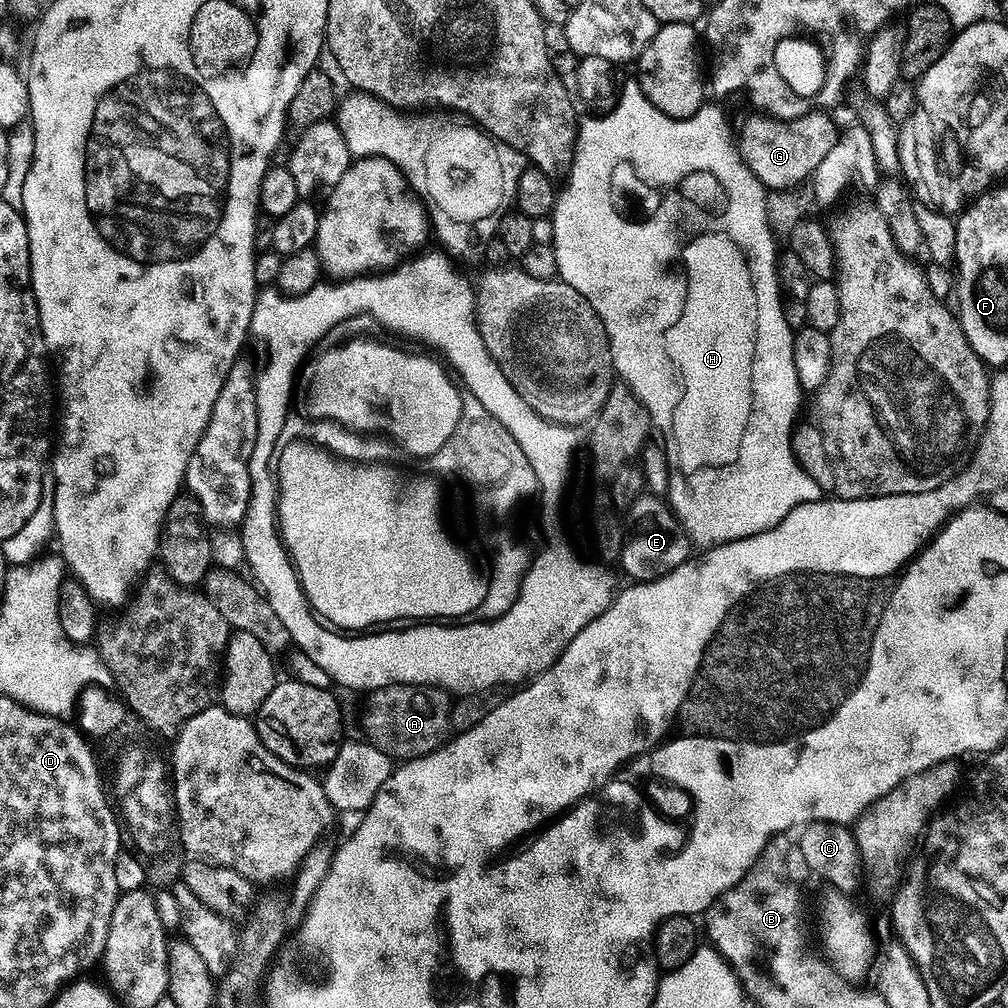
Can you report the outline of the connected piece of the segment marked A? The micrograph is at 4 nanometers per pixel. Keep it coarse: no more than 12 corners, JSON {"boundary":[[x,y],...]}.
{"boundary":[[391,684],[367,693],[367,743],[403,762],[449,739],[443,688]]}

